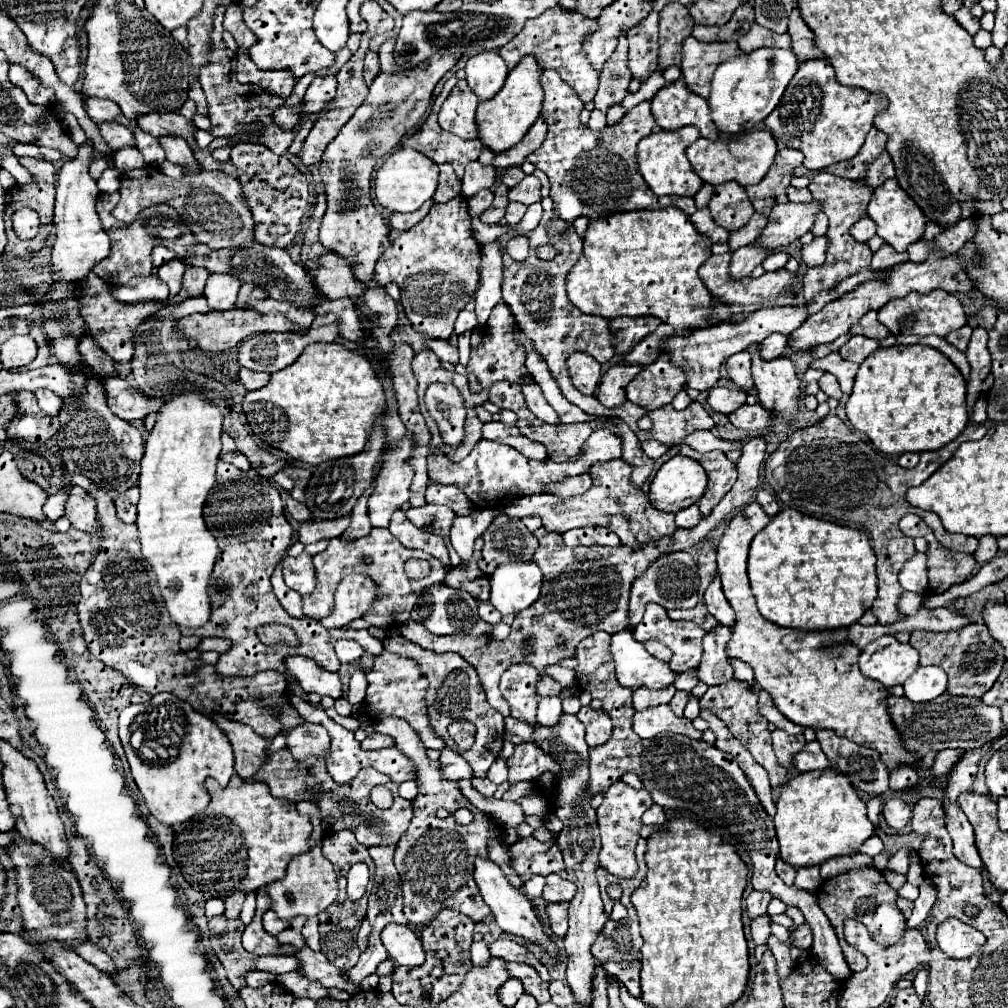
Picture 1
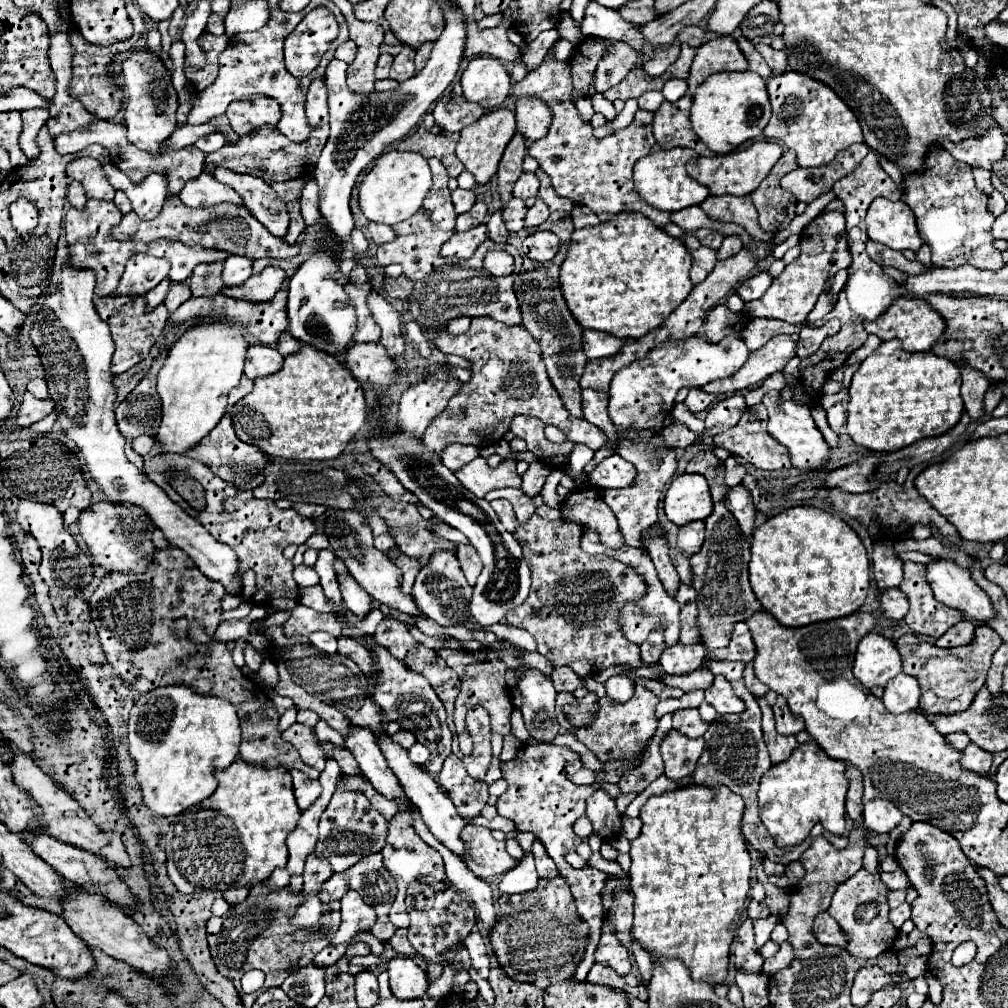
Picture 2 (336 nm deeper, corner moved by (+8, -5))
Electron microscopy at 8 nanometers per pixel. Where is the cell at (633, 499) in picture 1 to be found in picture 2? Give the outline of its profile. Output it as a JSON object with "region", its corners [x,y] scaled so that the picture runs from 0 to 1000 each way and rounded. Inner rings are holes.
{"region":[[[587,481],[569,483],[563,489],[563,493],[558,497],[556,509],[558,509],[558,517],[573,519],[577,521],[577,525],[591,527],[595,539],[605,545],[613,545],[621,539],[611,519],[611,511],[597,495],[597,487],[589,485]]]}

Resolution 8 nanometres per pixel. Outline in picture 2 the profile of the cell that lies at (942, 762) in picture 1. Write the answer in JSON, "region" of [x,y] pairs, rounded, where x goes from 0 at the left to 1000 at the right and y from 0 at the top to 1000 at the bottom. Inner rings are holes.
{"region":[[[962,737],[956,745],[954,745],[954,753],[952,753],[954,763],[970,767],[970,769],[978,769],[982,759],[984,759],[984,747],[978,747],[976,743],[972,743],[970,739]]]}

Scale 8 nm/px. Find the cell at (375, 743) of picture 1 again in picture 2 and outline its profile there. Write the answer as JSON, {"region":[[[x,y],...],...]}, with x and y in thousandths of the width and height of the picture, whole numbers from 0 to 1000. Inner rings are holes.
{"region":[[[397,723],[395,727],[389,729],[389,735],[393,735],[395,739],[399,739],[399,743],[407,743],[407,741],[413,737],[413,731],[411,731],[407,725]]]}

